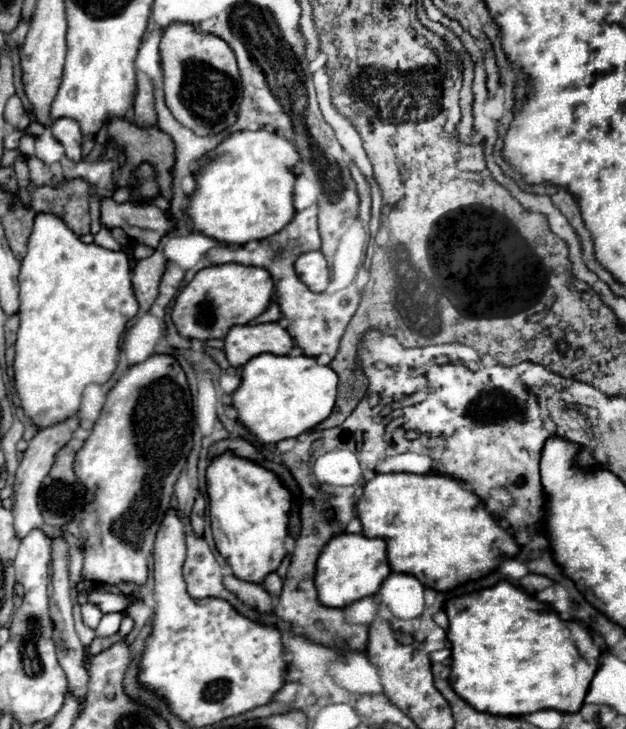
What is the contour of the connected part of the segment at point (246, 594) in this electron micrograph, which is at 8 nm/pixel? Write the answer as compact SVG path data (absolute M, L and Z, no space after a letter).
M224 576L224 586L234 592L244 604L252 606L252 608L258 608L260 612L270 612L270 594L260 586L260 584L254 584L254 582L244 582L236 576Z

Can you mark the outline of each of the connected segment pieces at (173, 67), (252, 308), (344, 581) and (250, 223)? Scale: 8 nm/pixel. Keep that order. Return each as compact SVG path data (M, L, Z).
M170 24L164 28L160 42L164 72L166 106L174 118L198 136L220 134L228 130L238 116L242 102L242 80L236 54L218 36L198 32L192 24Z
M220 264L200 270L194 280L178 294L172 320L186 338L212 340L224 338L232 326L244 326L256 320L276 296L274 280L268 270L242 264Z
M338 534L326 544L316 564L316 588L320 602L324 606L344 608L356 600L376 594L380 590L380 584L384 582L384 576L388 574L390 564L384 540L366 538L364 534Z
M256 130L256 132L234 132L218 148L208 152L198 160L198 170L194 172L198 188L190 198L188 214L194 220L194 228L222 244L246 244L250 240L264 240L274 236L284 226L288 226L296 214L294 208L294 168L300 162L296 146L278 136L276 132Z

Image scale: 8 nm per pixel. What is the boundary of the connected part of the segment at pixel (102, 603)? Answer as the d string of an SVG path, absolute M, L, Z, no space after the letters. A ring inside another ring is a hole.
M96 588L88 596L90 602L94 602L102 612L124 612L128 606L138 602L140 598L128 596L128 594L110 594L110 592L98 592Z

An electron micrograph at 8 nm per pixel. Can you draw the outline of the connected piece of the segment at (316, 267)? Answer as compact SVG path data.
M318 250L298 256L296 274L312 292L324 292L328 288L330 270L328 270L324 254Z

